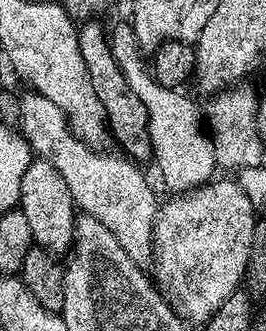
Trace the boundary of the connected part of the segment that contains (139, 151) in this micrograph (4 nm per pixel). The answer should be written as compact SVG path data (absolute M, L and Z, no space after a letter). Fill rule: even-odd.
M86 22L78 28L80 55L84 57L84 66L88 66L88 78L92 78L92 87L96 89L96 98L104 106L106 126L112 140L119 144L121 151L135 162L151 159L152 142L149 140L148 111L145 110L136 93L128 86L128 81L121 73L120 66L112 56L108 32L98 22Z

